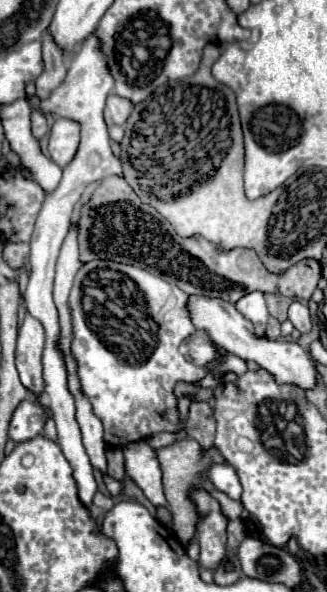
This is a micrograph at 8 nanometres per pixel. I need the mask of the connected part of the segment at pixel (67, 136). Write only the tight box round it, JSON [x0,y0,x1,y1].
[49,119,79,167]

